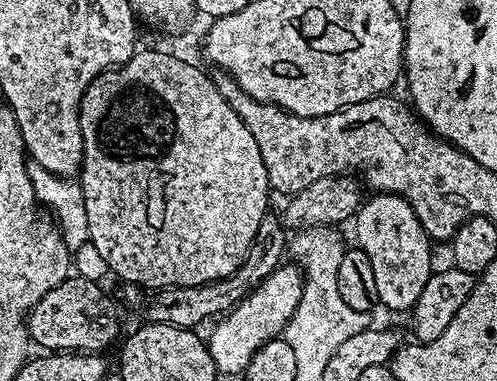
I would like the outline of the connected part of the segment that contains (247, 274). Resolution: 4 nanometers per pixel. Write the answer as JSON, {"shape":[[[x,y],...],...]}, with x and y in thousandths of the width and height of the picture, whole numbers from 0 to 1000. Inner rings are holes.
{"shape":[[[537,554],[531,575],[523,575],[523,596],[515,596],[515,627],[507,627],[499,669],[491,669],[483,701],[467,724],[394,753],[316,761],[304,777],[310,782],[294,801],[292,840],[320,853],[352,853],[364,864],[396,866],[398,853],[410,850],[421,832],[439,837],[473,811],[517,748],[531,743],[531,732],[539,732],[539,722],[547,722],[547,711],[555,711],[561,696],[569,693],[577,664],[579,604],[557,556]]]}

